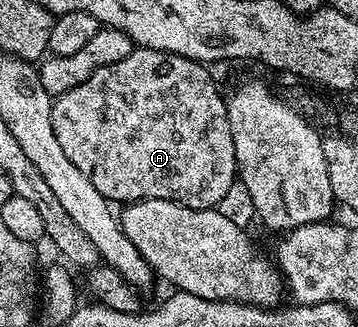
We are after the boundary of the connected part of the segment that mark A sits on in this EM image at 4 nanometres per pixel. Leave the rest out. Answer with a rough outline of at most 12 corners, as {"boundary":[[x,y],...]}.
{"boundary":[[135,48],[53,99],[111,204],[236,186],[203,63]]}

